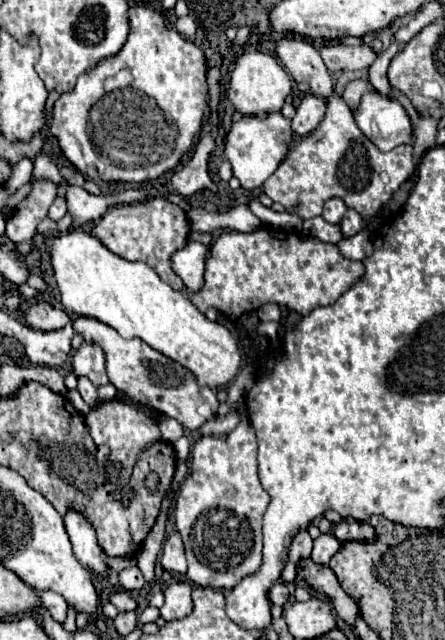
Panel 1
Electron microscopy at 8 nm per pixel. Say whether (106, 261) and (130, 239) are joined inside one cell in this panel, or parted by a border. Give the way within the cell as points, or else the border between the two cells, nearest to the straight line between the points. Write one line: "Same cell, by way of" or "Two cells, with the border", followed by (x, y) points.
Two cells, with the border (89, 231), (110, 252), (126, 260), (145, 262), (156, 271), (156, 274), (168, 286), (171, 286), (174, 290), (182, 291)

